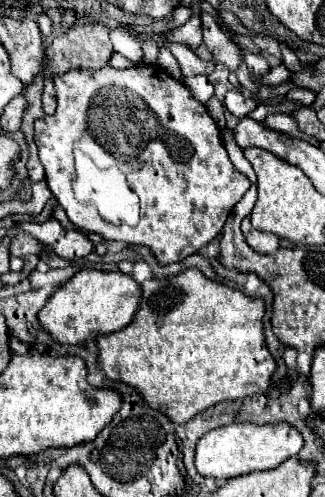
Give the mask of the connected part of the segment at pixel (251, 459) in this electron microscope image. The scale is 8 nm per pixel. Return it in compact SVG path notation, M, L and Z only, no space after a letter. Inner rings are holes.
M234 422L230 426L210 430L198 440L196 470L202 476L212 476L216 480L230 480L258 470L272 470L290 456L296 456L302 446L304 438L290 424L258 426L252 422Z

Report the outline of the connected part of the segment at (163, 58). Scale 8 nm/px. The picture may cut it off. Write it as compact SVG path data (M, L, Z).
M166 48L158 52L158 60L156 60L156 64L158 64L160 68L164 68L170 76L176 76L176 80L184 80L184 74L180 72L180 66L176 64L176 58L174 58Z

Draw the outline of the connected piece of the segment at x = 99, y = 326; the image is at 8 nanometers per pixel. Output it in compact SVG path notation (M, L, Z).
M80 270L60 286L40 310L40 324L60 344L84 344L96 336L110 334L128 326L140 306L140 284L122 272Z

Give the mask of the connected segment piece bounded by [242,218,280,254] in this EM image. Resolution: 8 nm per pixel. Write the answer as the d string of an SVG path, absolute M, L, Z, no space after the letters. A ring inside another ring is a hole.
M244 218L242 220L242 232L246 236L246 242L254 250L258 250L262 254L272 254L272 252L276 252L280 248L280 238L276 234L272 234L272 232L254 230L252 224L250 224L250 218Z

